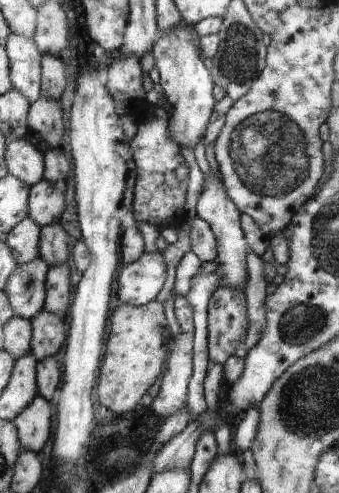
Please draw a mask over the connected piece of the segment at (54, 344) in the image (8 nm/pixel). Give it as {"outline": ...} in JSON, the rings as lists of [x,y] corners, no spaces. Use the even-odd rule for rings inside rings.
{"outline":[[[41,310],[32,322],[32,354],[37,359],[45,359],[63,347],[65,341],[65,327],[57,314]]]}

